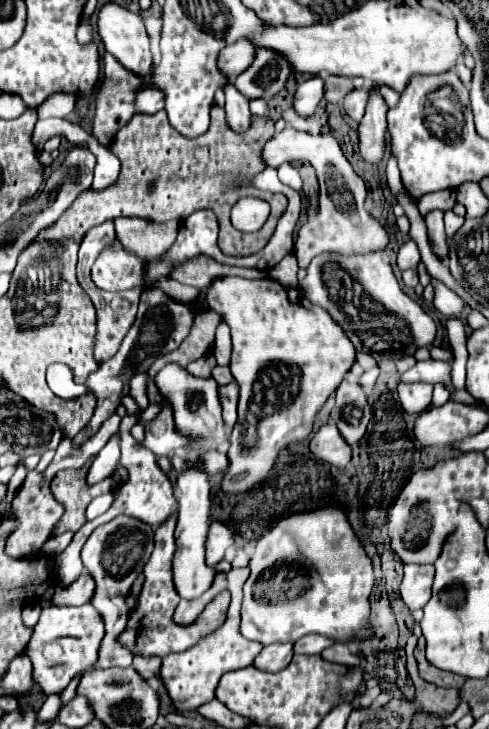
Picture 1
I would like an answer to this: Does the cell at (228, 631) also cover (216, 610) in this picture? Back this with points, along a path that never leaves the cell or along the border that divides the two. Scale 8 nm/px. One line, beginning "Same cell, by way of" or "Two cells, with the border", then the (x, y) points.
Two cells, with the border (201, 639), (215, 631), (226, 620), (226, 613), (228, 612), (231, 599), (229, 592), (220, 593), (213, 601), (209, 602), (200, 617), (192, 624)

